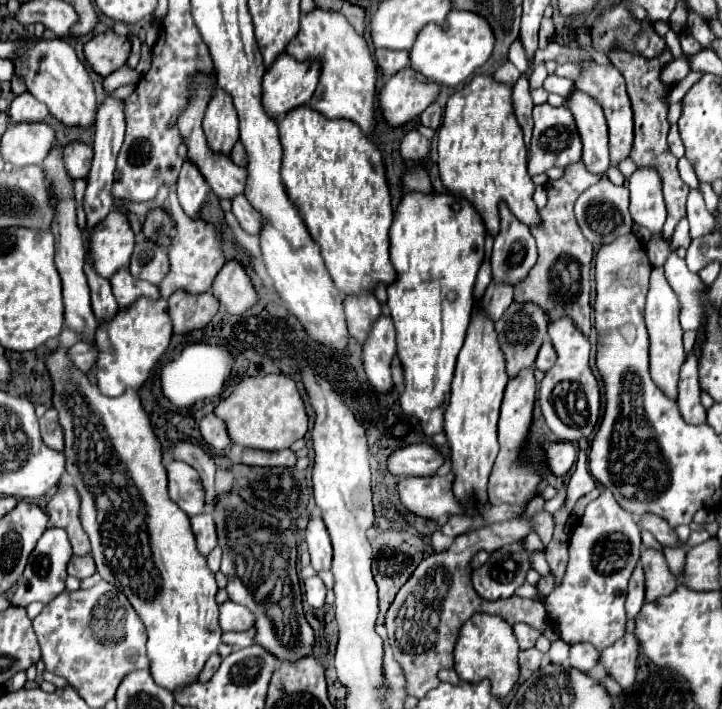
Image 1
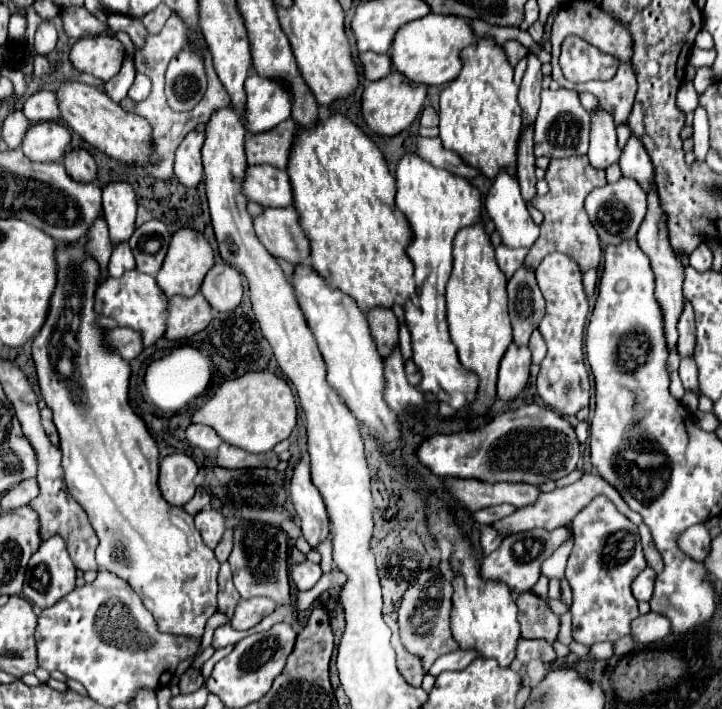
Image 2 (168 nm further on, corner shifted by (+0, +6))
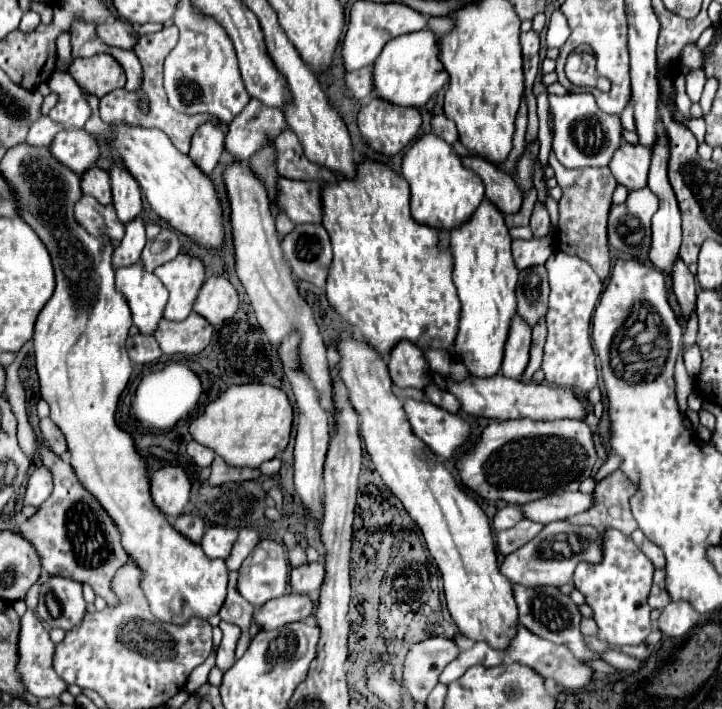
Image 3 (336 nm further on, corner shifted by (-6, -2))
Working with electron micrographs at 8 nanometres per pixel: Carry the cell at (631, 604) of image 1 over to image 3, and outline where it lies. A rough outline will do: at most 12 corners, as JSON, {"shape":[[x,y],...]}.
{"shape":[[664,570],[654,572],[654,584],[648,596],[652,608],[662,610],[670,604],[664,588]]}

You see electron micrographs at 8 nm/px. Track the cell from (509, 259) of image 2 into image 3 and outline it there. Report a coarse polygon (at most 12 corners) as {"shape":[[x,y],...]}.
{"shape":[[552,238],[514,240],[518,270],[544,264],[554,252]]}

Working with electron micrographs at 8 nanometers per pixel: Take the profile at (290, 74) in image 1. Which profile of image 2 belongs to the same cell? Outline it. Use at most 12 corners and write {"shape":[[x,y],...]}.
{"shape":[[250,74],[240,118],[252,134],[290,118],[282,82]]}

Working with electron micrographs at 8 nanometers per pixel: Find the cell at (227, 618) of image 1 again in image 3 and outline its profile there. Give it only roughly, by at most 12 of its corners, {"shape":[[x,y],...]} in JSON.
{"shape":[[286,594],[254,612],[260,630],[306,620],[314,612],[308,596]]}

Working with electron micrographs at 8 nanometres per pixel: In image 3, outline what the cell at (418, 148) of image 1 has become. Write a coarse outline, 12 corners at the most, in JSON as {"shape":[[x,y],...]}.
{"shape":[[462,156],[486,198],[504,214],[522,206],[514,180],[478,156]]}

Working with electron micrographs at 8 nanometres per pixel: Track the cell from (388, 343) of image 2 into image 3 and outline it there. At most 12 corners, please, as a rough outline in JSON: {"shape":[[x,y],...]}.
{"shape":[[410,340],[388,354],[396,386],[424,388],[428,362]]}

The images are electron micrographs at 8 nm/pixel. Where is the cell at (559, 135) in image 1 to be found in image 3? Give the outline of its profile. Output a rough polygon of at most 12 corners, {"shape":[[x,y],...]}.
{"shape":[[590,94],[548,96],[552,152],[566,168],[606,166],[618,116]]}

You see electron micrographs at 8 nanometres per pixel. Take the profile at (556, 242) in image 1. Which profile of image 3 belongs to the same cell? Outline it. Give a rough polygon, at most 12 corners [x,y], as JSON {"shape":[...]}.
{"shape":[[550,154],[562,198],[556,250],[606,282],[608,168],[568,170]]}

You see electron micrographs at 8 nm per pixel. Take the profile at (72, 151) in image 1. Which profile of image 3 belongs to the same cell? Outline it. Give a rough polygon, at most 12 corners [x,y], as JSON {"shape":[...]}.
{"shape":[[92,166],[80,174],[84,194],[112,202],[110,176]]}

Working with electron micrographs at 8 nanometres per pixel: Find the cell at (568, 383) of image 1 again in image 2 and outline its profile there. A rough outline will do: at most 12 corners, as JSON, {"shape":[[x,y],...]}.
{"shape":[[562,252],[536,268],[548,354],[536,390],[560,416],[590,402],[588,296]]}

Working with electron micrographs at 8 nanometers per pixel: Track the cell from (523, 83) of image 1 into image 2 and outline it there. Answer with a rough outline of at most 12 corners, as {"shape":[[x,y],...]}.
{"shape":[[528,128],[518,148],[518,180],[526,204],[536,196],[534,152]]}

